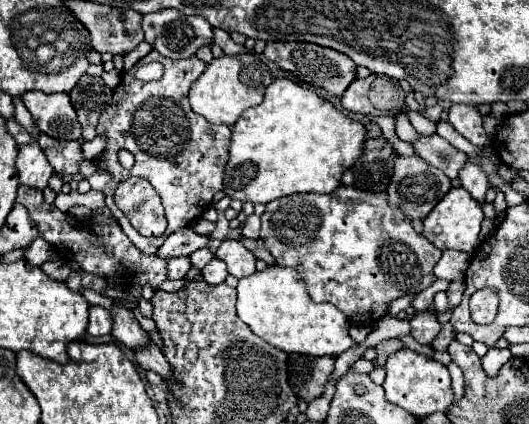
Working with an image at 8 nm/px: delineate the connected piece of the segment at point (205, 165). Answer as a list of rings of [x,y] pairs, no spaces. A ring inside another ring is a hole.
[[[151,50],[145,58],[139,60],[137,66],[149,64],[149,62],[159,62],[163,64],[165,72],[161,76],[161,80],[155,82],[143,82],[137,80],[133,76],[133,70],[129,74],[129,84],[127,84],[127,74],[123,80],[123,86],[119,86],[113,94],[113,104],[107,108],[107,112],[103,112],[103,116],[99,118],[97,124],[97,132],[105,132],[107,134],[107,148],[101,152],[101,156],[95,158],[97,168],[105,168],[113,174],[113,182],[119,180],[127,180],[129,176],[141,176],[145,180],[149,180],[153,184],[153,188],[157,190],[157,194],[163,200],[165,206],[165,216],[167,216],[167,232],[175,232],[179,228],[189,226],[195,218],[199,218],[207,206],[213,200],[213,194],[223,190],[223,170],[229,158],[229,146],[231,146],[231,128],[225,124],[211,124],[207,122],[203,116],[195,114],[189,106],[189,86],[191,82],[195,82],[199,78],[199,74],[207,68],[207,64],[203,64],[203,60],[199,60],[197,56],[185,58],[185,60],[171,60],[161,56],[157,50]],[[119,150],[129,150],[135,156],[135,166],[131,170],[123,170],[119,160],[117,160],[117,152]]]

